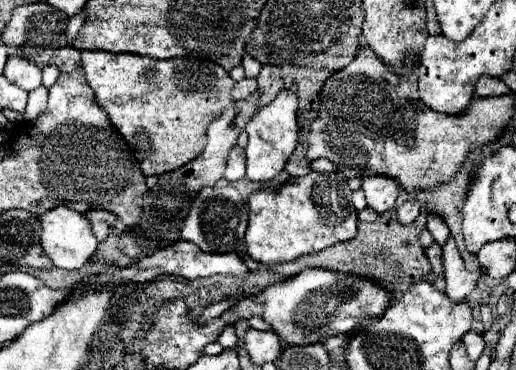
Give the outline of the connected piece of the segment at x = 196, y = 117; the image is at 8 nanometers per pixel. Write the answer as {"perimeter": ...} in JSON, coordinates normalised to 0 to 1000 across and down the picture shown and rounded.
{"perimeter":[[[163,135],[159,184],[167,195],[167,222],[182,243],[194,292],[209,308],[213,330],[244,373],[283,476],[318,470],[376,432],[399,395],[403,335],[419,324],[450,281],[446,249],[453,238],[453,216],[419,168],[395,168],[380,157],[298,162],[291,151],[267,151],[267,146]]]}

